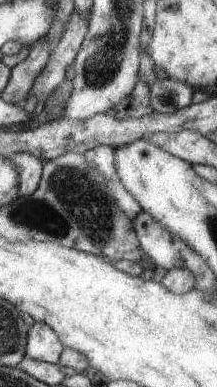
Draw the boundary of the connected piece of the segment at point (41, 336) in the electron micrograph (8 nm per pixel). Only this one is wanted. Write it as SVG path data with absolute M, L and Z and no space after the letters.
M34 322L30 327L26 343L26 356L49 364L58 364L65 348L58 334L40 322Z

